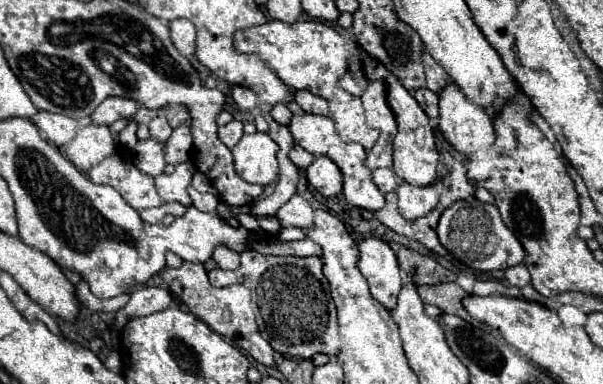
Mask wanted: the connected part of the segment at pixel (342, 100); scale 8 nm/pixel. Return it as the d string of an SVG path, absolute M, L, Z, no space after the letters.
M341 86L333 90L333 98L329 100L329 114L335 122L339 136L345 142L357 142L365 150L371 150L379 138L377 130L367 128L365 110L361 98L345 92Z

